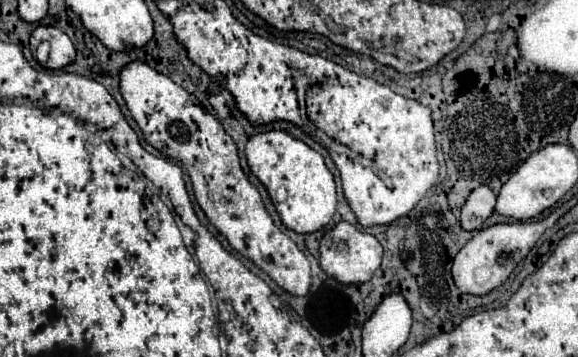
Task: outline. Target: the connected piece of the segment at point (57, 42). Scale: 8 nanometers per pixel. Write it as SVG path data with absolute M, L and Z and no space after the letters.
M38 25L32 35L30 35L30 51L34 53L36 47L48 41L50 43L50 57L48 57L48 69L62 69L66 65L70 65L76 57L74 53L74 45L68 39L68 35L64 31L60 31L58 27L52 25Z

